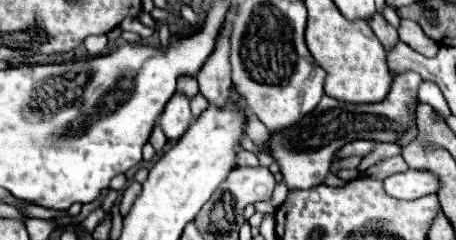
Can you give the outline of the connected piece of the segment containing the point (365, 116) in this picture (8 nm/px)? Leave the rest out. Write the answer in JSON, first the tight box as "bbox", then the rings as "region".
{"bbox":[258,70,422,192],"region":[[[412,70],[398,74],[390,86],[388,98],[384,98],[384,102],[378,102],[376,106],[348,106],[348,102],[336,102],[330,96],[322,96],[320,104],[310,114],[306,114],[300,122],[296,122],[290,128],[270,132],[268,148],[264,150],[258,148],[258,150],[270,154],[278,162],[288,192],[308,190],[312,186],[318,186],[330,172],[334,154],[344,144],[352,140],[394,142],[402,132],[410,128],[410,104],[418,94],[420,82],[422,82],[420,74]]]}

